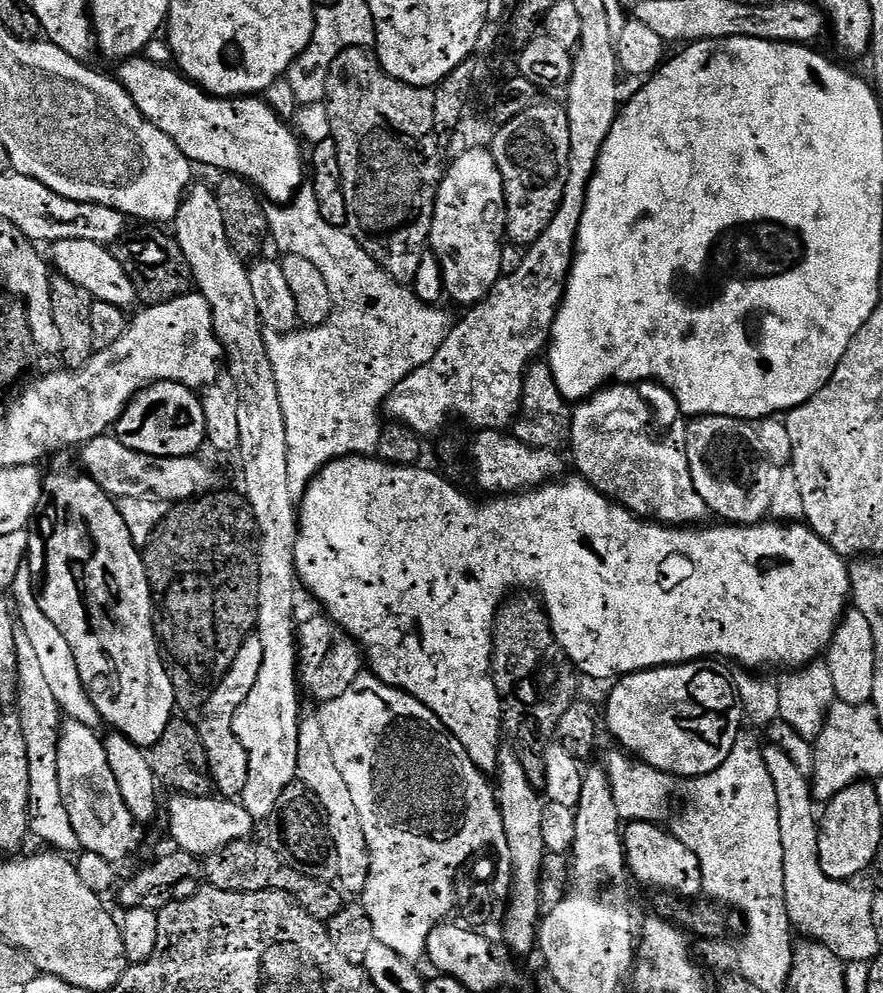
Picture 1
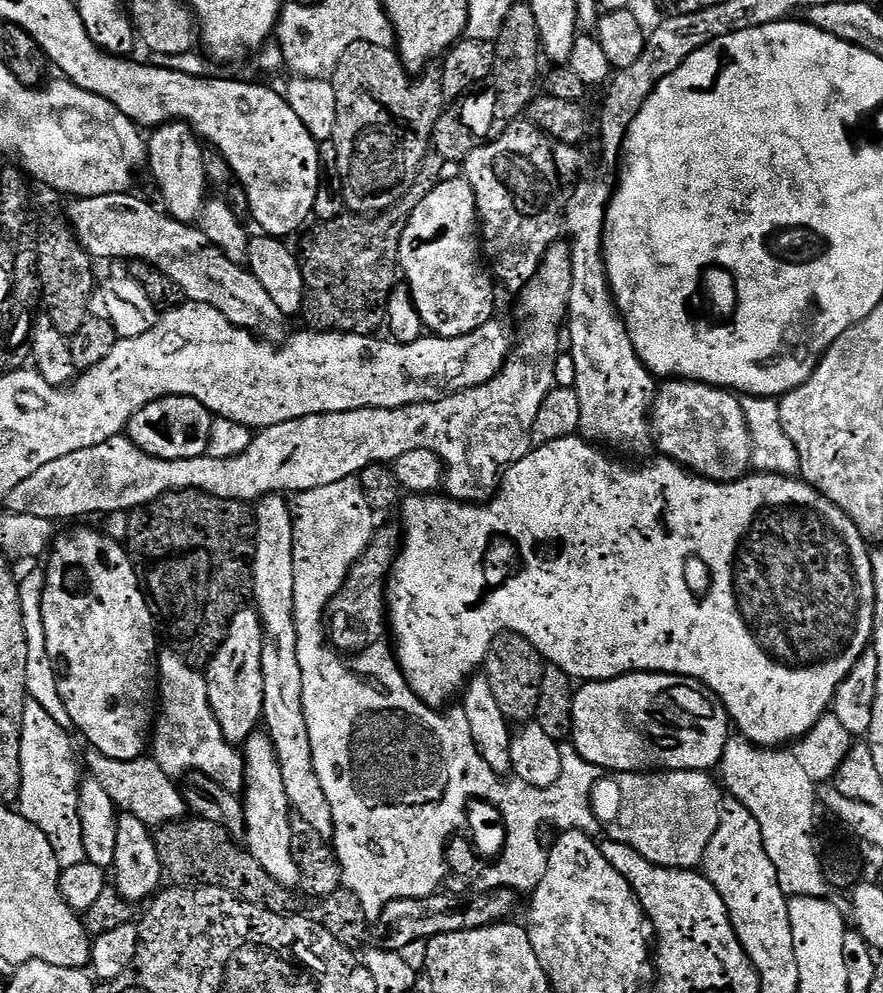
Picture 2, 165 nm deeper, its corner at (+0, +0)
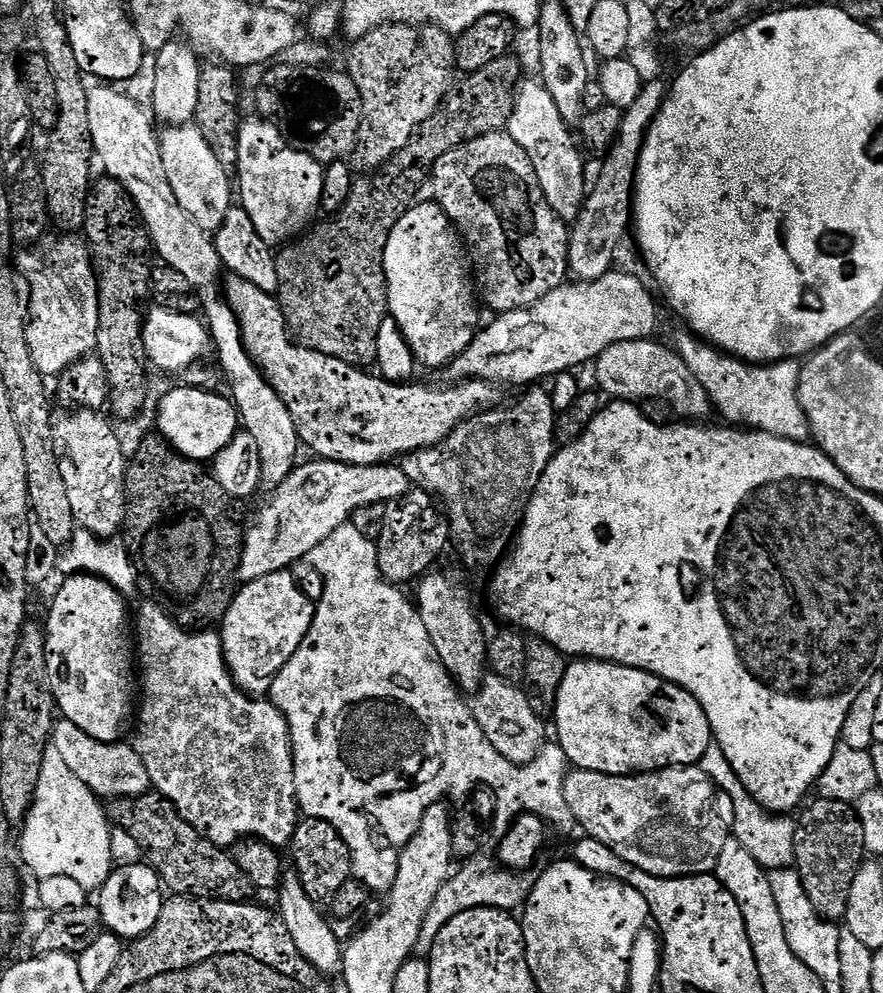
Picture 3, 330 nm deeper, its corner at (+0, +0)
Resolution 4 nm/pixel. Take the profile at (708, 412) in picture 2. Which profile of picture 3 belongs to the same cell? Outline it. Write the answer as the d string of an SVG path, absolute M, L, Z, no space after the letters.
M649 338L646 340L631 340L630 342L618 342L614 346L610 346L604 353L597 356L594 361L594 367L596 367L596 380L600 385L598 385L599 391L603 393L605 397L611 398L612 400L626 400L629 402L641 402L640 400L657 400L660 404L665 404L670 411L673 412L673 417L679 418L684 422L704 422L708 415L713 415L714 409L712 407L712 400L706 394L706 390L702 390L702 382L698 382L698 378L694 378L690 374L690 369L686 367L686 362L682 362L682 358L676 353L675 347L669 346L668 348L664 344L655 344L657 341L655 339Z

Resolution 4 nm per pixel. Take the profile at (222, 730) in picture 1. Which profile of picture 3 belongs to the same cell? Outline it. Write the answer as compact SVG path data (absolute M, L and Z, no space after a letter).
M285 570L266 574L266 578L249 580L233 595L232 604L228 607L228 612L224 615L222 623L219 625L220 641L224 647L224 661L228 663L228 673L232 675L232 680L242 691L248 693L253 698L264 698L271 693L274 678L290 662L290 658L302 646L304 636L310 630L314 622L316 604L300 589L298 581L292 577L291 571Z

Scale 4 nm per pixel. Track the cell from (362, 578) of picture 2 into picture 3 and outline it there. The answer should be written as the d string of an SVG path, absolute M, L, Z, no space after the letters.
M409 491L402 502L387 505L386 522L382 534L376 539L376 557L384 578L397 586L405 586L424 576L435 565L435 560L450 544L448 517L438 507L429 492Z

